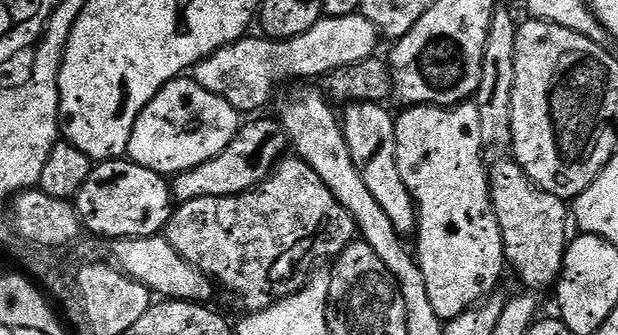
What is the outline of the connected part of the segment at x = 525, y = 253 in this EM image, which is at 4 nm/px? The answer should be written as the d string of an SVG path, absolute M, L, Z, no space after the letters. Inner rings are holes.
M508 158L509 160L497 160L488 165L487 171L489 173L489 197L493 203L493 213L495 218L499 222L501 227L501 233L503 234L503 246L505 247L505 263L511 269L511 272L514 272L523 283L526 284L526 289L537 290L533 288L549 288L552 289L556 285L557 281L561 279L561 267L565 264L565 249L567 247L567 235L565 236L565 231L568 230L569 224L571 228L571 212L567 207L566 201L561 200L555 194L550 192L544 192L544 190L539 187L539 185L533 181L532 178L526 174L521 167L517 164L516 159Z

